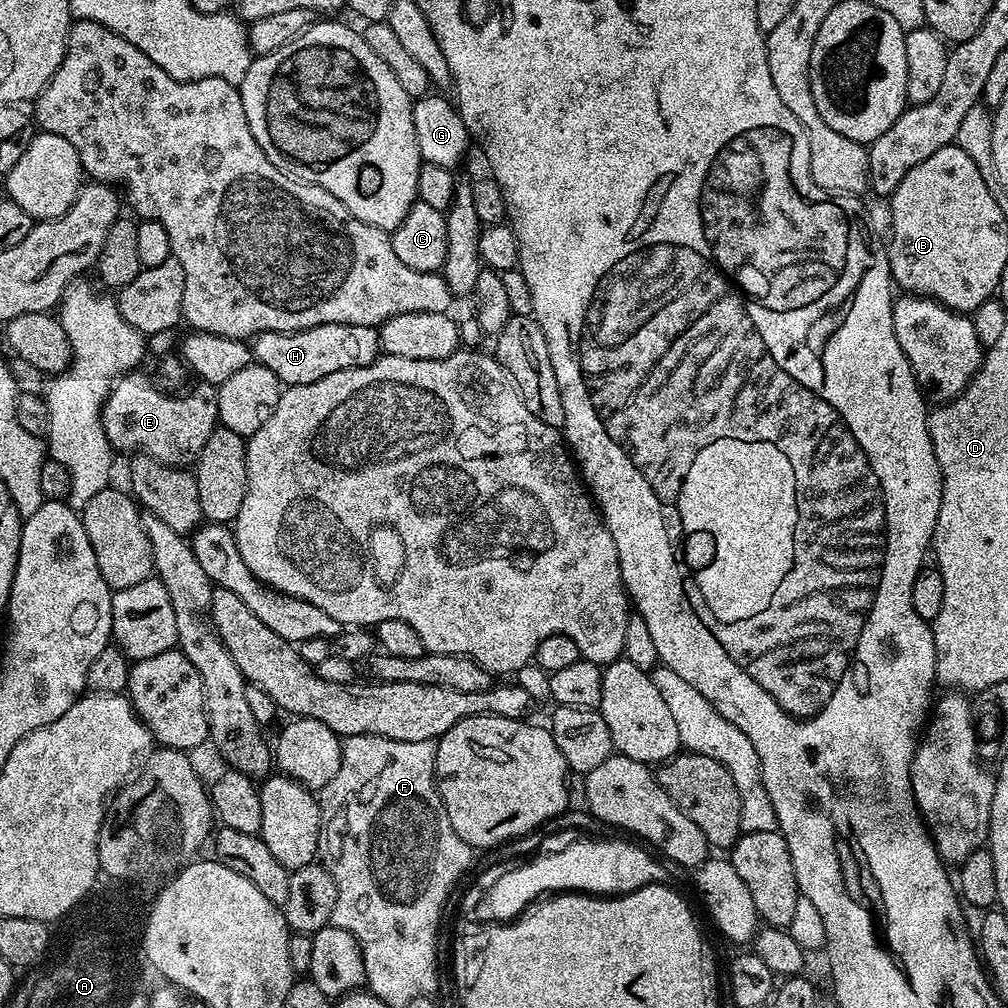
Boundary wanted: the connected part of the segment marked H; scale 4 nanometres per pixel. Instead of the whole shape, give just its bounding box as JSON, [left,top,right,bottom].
[250,324,382,386]

